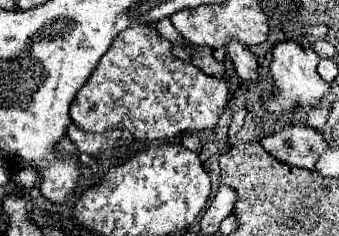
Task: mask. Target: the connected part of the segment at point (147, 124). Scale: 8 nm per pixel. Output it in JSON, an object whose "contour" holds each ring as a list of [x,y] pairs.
{"contour":[[[131,26],[131,28],[123,30],[123,32],[113,40],[111,48],[109,48],[107,54],[99,60],[99,66],[95,68],[95,72],[91,74],[91,78],[87,80],[87,84],[79,90],[75,102],[71,104],[71,118],[73,118],[73,122],[75,122],[81,130],[87,130],[87,132],[129,130],[135,140],[139,140],[139,142],[151,142],[151,140],[171,140],[171,138],[177,138],[177,136],[183,136],[183,134],[215,132],[217,122],[219,122],[221,114],[225,112],[225,106],[227,106],[227,86],[225,86],[225,80],[221,80],[221,78],[211,78],[211,76],[203,74],[197,66],[193,66],[191,62],[183,62],[183,60],[175,58],[175,56],[171,54],[171,44],[169,44],[165,38],[161,38],[155,30],[147,30],[145,26]]]}

